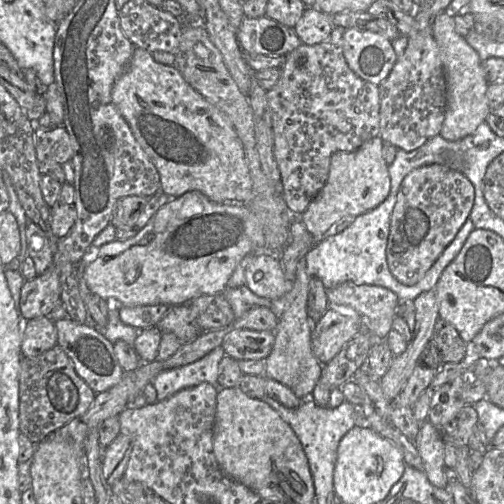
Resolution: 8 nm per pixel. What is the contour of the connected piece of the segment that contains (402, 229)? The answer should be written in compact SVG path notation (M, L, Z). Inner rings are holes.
M440 164L412 170L403 179L393 208L386 247L390 272L403 285L418 283L469 218L475 191L460 171Z

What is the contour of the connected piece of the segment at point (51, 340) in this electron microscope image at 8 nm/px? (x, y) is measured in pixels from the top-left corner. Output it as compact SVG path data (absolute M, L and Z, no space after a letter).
M47 316L29 320L21 342L23 357L37 357L57 345L58 332L54 321Z

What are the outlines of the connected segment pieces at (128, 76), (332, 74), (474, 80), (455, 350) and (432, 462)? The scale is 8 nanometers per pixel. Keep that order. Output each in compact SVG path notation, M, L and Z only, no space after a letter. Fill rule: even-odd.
M135 48L125 71L112 88L112 101L160 175L160 190L171 198L198 191L218 204L247 205L253 185L241 140L230 119L193 89L175 66L156 62L150 52Z
M334 27L325 41L315 45L301 43L287 54L278 82L266 94L271 109L274 157L281 174L284 199L292 215L300 216L326 184L333 153L355 151L367 140L379 136L379 86L362 79L348 66L343 53L344 30Z
M438 14L432 20L432 33L438 45L446 81L446 111L440 135L457 141L472 134L491 111L487 103L487 82L478 53L455 30L454 14Z
M440 317L434 326L433 341L440 355L442 364L459 363L467 356L467 344L457 330Z
M428 420L420 425L414 442L423 462L423 471L434 486L447 488L444 474L444 442L439 430Z

